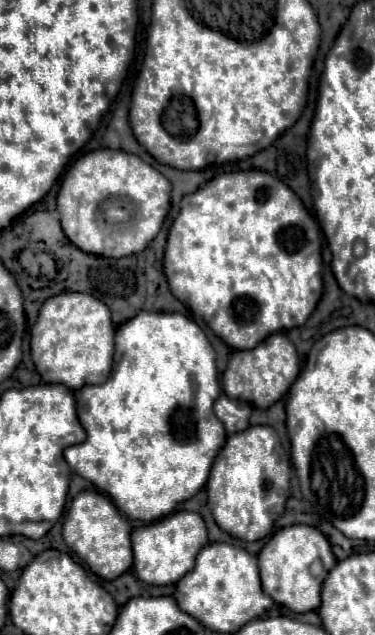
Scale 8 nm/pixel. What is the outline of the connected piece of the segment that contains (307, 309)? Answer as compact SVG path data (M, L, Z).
M249 170L249 172L227 172L227 174L219 174L217 178L213 178L211 182L207 182L205 186L201 186L197 192L187 194L181 200L181 212L175 218L171 230L169 230L169 238L167 238L167 246L165 246L165 260L163 260L163 270L165 276L169 280L169 288L173 292L173 296L177 300L181 300L183 304L187 304L195 316L203 318L209 328L231 348L235 350L251 350L255 348L259 342L263 342L269 334L273 332L287 332L291 328L303 326L303 322L309 318L309 314L315 310L319 298L321 298L321 290L323 290L323 278L321 278L321 238L319 238L319 226L317 222L309 216L309 212L303 208L301 200L297 198L297 194L285 186L279 178L275 178L273 174L261 172L261 170Z

